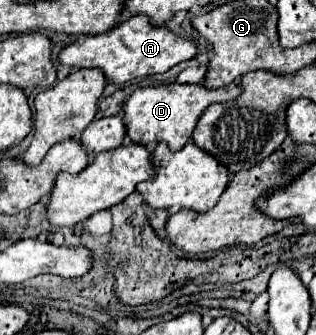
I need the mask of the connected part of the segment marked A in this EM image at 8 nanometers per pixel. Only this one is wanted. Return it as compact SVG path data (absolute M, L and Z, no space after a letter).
M131 16L123 20L119 26L105 34L85 36L59 54L59 62L75 68L101 68L109 82L121 84L127 80L135 80L149 74L163 74L179 62L187 62L197 56L197 46L177 34L173 34L165 26L151 26L147 16Z

